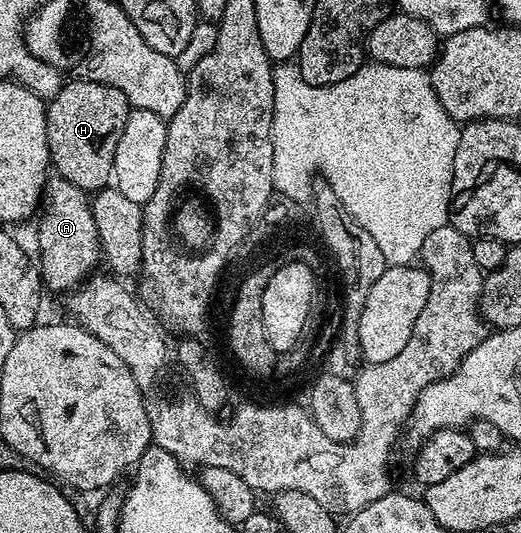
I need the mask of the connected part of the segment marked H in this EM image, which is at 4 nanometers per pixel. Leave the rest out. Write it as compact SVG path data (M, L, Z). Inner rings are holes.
M87 78L79 79L69 84L67 81L59 94L47 101L48 155L51 167L59 176L74 182L74 186L85 192L95 194L109 187L113 179L114 154L126 126L130 105L122 90Z

